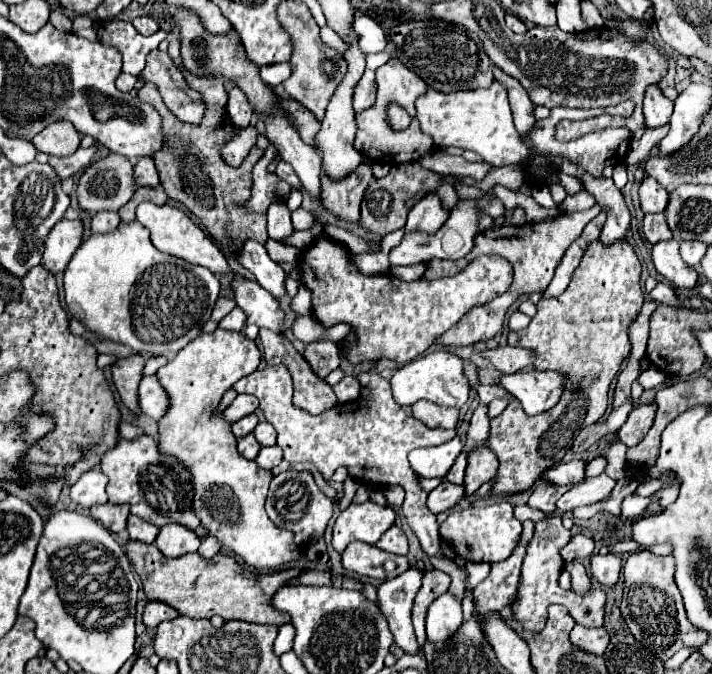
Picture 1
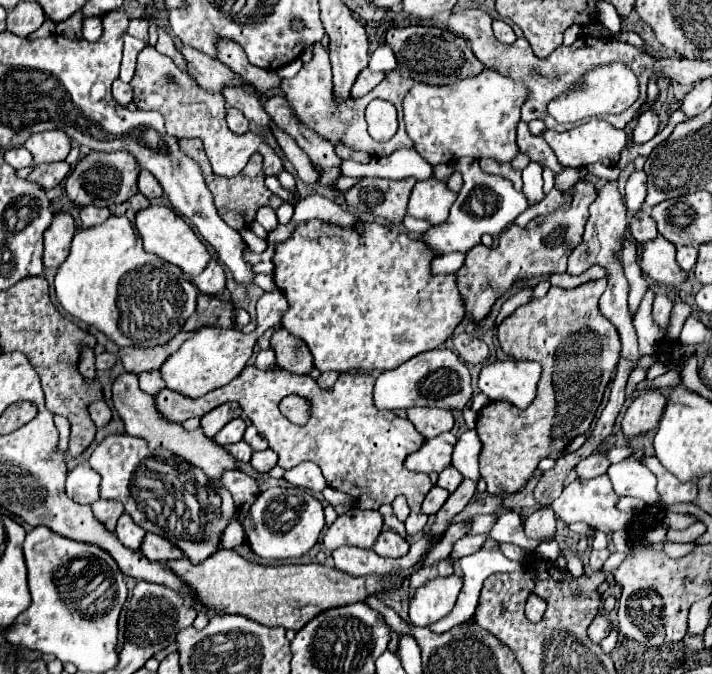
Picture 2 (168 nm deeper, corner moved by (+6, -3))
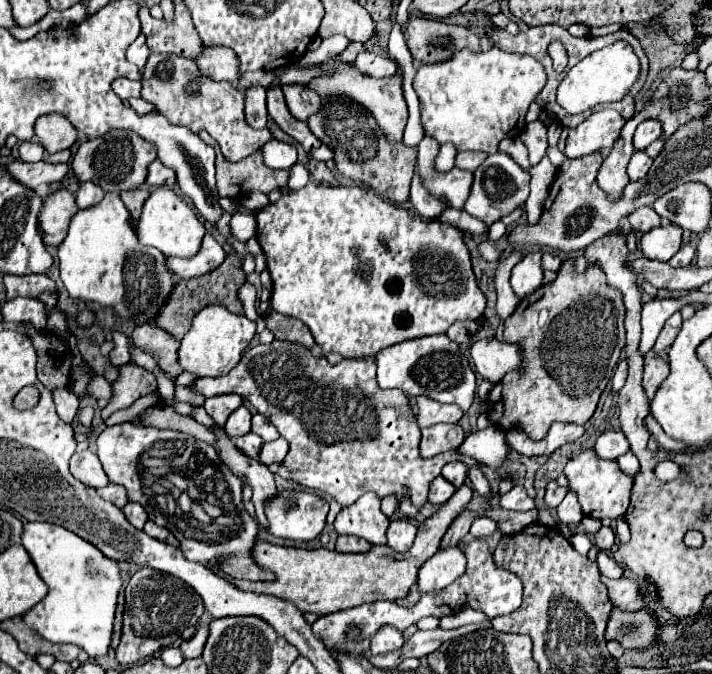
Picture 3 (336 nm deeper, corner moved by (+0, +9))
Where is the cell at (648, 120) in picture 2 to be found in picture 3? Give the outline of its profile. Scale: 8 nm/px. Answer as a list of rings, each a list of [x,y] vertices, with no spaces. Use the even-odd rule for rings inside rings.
[[[643,120],[633,136],[633,144],[635,150],[643,150],[647,148],[653,140],[657,140],[663,134],[663,126],[659,124],[659,120]]]

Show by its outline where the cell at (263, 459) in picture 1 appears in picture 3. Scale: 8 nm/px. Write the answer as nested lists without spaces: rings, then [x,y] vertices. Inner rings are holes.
[[[277,438],[273,442],[265,442],[261,452],[259,452],[259,460],[267,466],[273,464],[273,462],[283,462],[283,458],[287,454],[287,448],[289,448],[289,444],[283,438]]]

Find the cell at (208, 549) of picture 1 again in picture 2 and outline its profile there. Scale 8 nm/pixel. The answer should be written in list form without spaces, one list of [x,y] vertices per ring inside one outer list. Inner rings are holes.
[[[232,520],[224,530],[220,542],[222,548],[232,549],[245,541],[246,535],[242,525],[239,523],[237,520]]]

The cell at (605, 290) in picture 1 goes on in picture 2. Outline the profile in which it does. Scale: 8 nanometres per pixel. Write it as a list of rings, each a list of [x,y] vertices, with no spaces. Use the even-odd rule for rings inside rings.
[[[607,278],[573,290],[551,286],[543,298],[519,306],[499,324],[501,350],[515,360],[539,362],[541,386],[529,408],[521,410],[505,400],[493,400],[477,414],[477,434],[483,444],[479,466],[489,494],[509,496],[517,492],[533,476],[539,460],[549,452],[563,450],[575,436],[589,430],[621,352],[617,328],[597,306],[605,286]]]

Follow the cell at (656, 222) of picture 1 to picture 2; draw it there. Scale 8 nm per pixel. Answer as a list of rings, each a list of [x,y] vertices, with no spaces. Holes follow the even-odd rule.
[[[643,210],[637,212],[637,214],[631,218],[629,230],[631,230],[631,236],[633,236],[637,242],[641,242],[641,244],[657,238],[657,234],[659,234],[657,228],[655,228],[655,224],[653,224],[653,218],[651,218],[647,212],[643,212]]]

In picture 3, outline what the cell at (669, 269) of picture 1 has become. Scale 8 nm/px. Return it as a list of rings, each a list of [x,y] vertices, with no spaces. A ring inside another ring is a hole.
[[[673,224],[659,226],[643,234],[641,238],[641,250],[647,258],[669,262],[681,248],[681,230]]]

